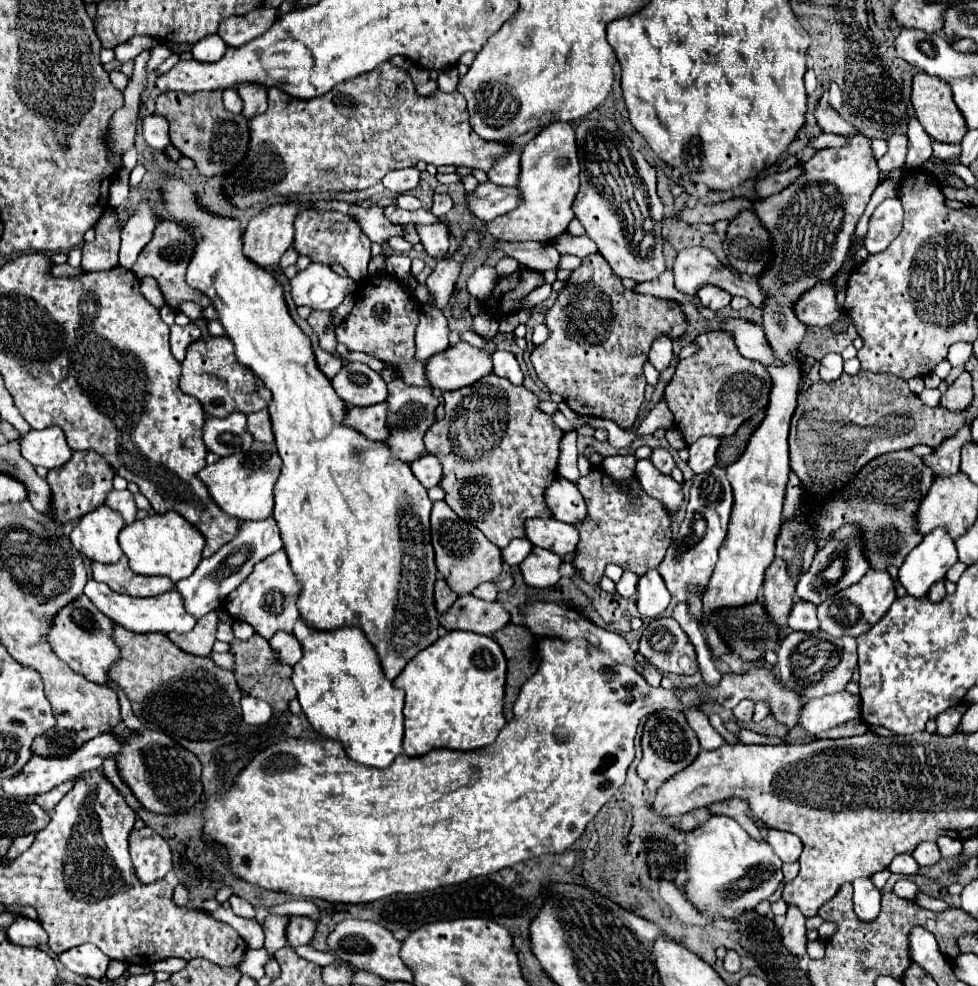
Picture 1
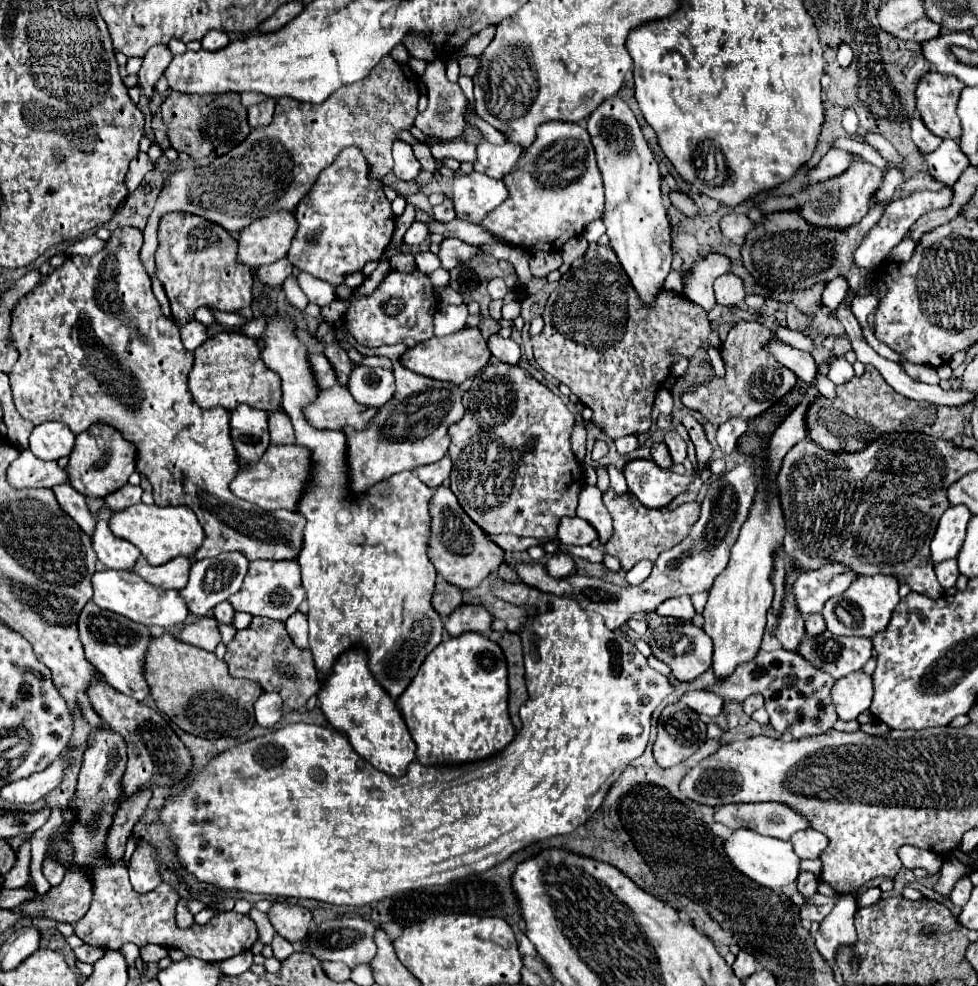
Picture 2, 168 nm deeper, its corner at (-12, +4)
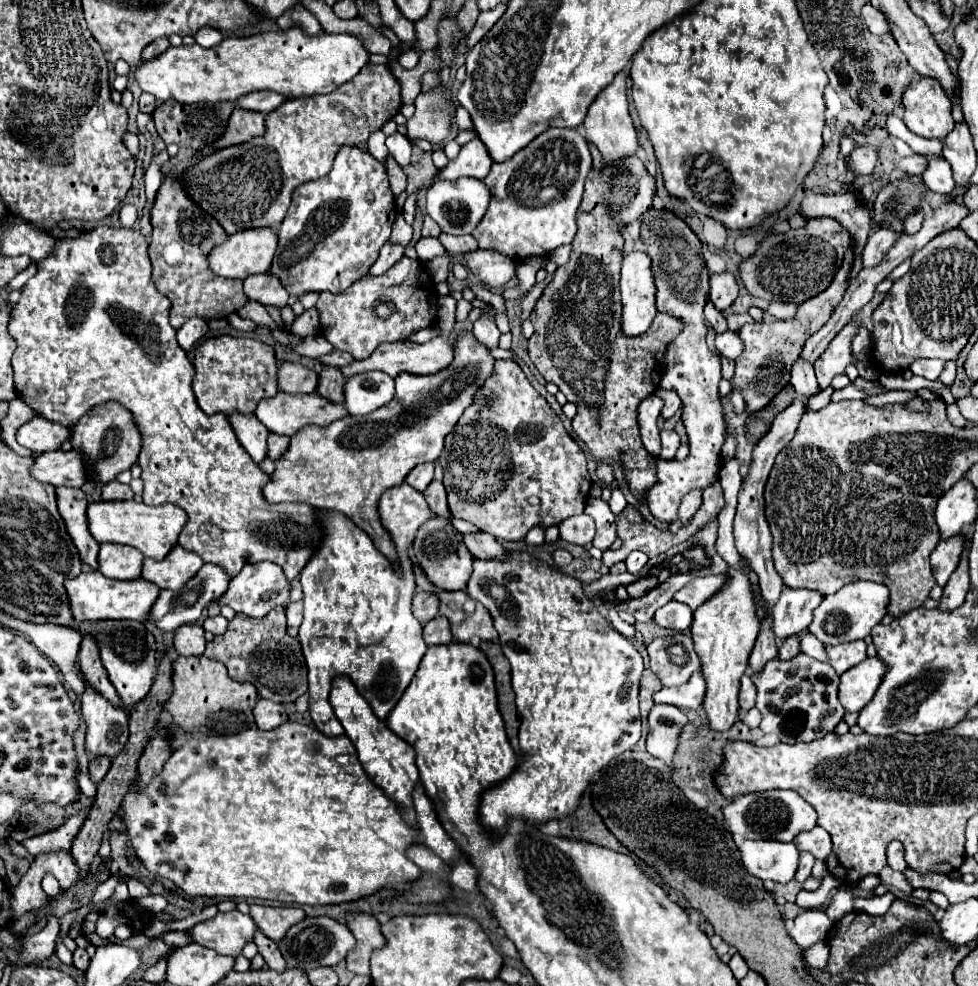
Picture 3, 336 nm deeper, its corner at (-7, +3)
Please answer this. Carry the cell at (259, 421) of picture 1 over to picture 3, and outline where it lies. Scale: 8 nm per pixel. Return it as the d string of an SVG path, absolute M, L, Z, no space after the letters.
M270 434L268 436L268 458L270 460L278 460L288 450L288 444L290 444L290 438Z

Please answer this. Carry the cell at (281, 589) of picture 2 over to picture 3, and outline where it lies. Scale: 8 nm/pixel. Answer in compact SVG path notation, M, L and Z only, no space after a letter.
M258 562L258 564L246 564L242 572L230 580L230 586L226 594L218 600L220 606L230 606L236 612L248 614L252 618L262 618L266 616L274 606L282 606L288 602L288 592L294 586L294 582L286 582L286 576L278 566L270 562Z

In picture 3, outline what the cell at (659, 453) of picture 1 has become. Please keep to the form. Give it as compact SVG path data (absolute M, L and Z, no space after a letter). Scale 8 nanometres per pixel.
M660 430L660 438L662 438L662 450L660 450L660 458L670 460L674 458L678 446L680 446L680 438L674 430Z

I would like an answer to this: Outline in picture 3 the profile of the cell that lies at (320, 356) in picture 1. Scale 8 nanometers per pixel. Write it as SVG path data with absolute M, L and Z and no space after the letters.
M286 362L278 368L278 388L286 394L310 394L316 390L318 376L314 370L304 368L302 364Z

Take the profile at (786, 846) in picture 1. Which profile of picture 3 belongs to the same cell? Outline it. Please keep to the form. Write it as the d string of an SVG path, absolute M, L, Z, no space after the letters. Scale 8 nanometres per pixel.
M816 826L814 830L810 832L802 832L798 834L798 838L794 840L798 850L806 850L806 852L812 852L818 860L826 860L832 852L832 840L830 840L830 834Z

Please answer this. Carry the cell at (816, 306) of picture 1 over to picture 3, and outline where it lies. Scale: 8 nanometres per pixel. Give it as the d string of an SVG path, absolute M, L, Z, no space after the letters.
M709 298L706 306L704 307L704 316L709 326L714 328L718 334L722 334L722 332L726 332L726 330L728 330L728 325L724 316L714 308Z

